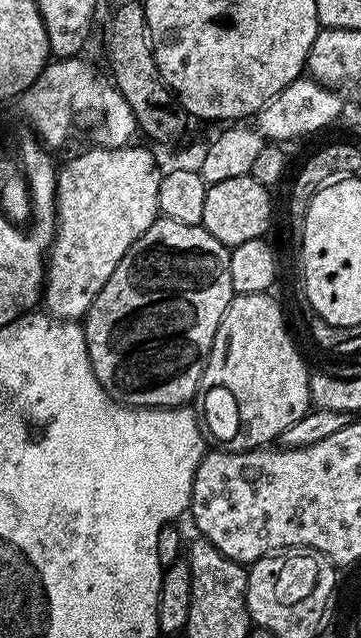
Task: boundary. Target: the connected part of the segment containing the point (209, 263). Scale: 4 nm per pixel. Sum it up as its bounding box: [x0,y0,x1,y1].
[84,217,234,407]

